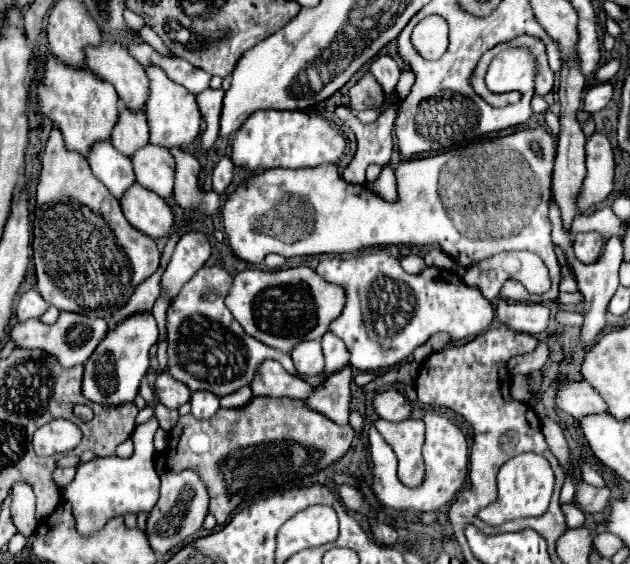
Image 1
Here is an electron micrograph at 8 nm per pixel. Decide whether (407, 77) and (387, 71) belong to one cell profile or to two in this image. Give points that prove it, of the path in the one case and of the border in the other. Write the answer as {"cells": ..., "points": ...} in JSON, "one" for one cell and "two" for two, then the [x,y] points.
{"cells":"two","points":[[394,101],[395,90],[401,72]]}

